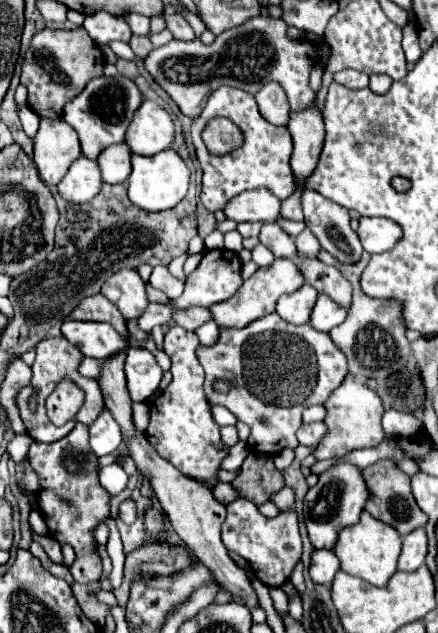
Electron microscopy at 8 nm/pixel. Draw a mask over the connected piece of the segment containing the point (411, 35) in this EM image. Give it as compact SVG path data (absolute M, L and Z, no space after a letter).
M407 24L403 28L403 50L407 56L407 62L417 62L421 58L421 48L419 48L419 40L417 40L417 28L413 28L413 24Z

